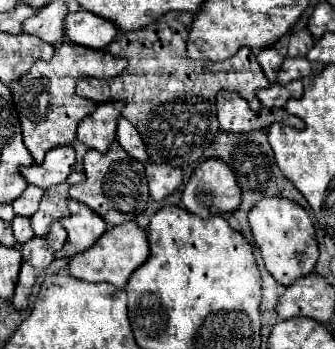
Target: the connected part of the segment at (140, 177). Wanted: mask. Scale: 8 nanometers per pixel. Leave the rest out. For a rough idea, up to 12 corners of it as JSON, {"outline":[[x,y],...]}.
{"outline":[[113,143],[83,157],[71,199],[121,225],[149,201],[145,163]]}

